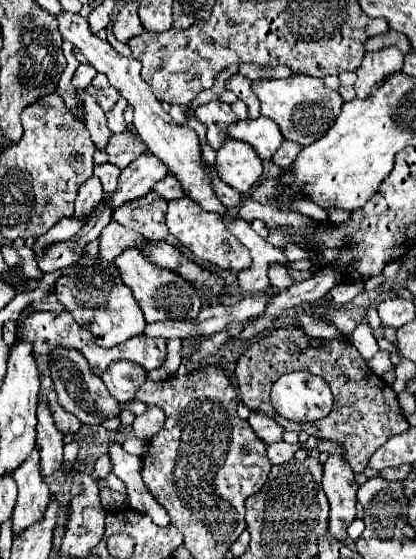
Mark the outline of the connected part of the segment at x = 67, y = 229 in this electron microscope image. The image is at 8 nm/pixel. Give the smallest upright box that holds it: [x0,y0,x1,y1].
[33,217,87,259]

